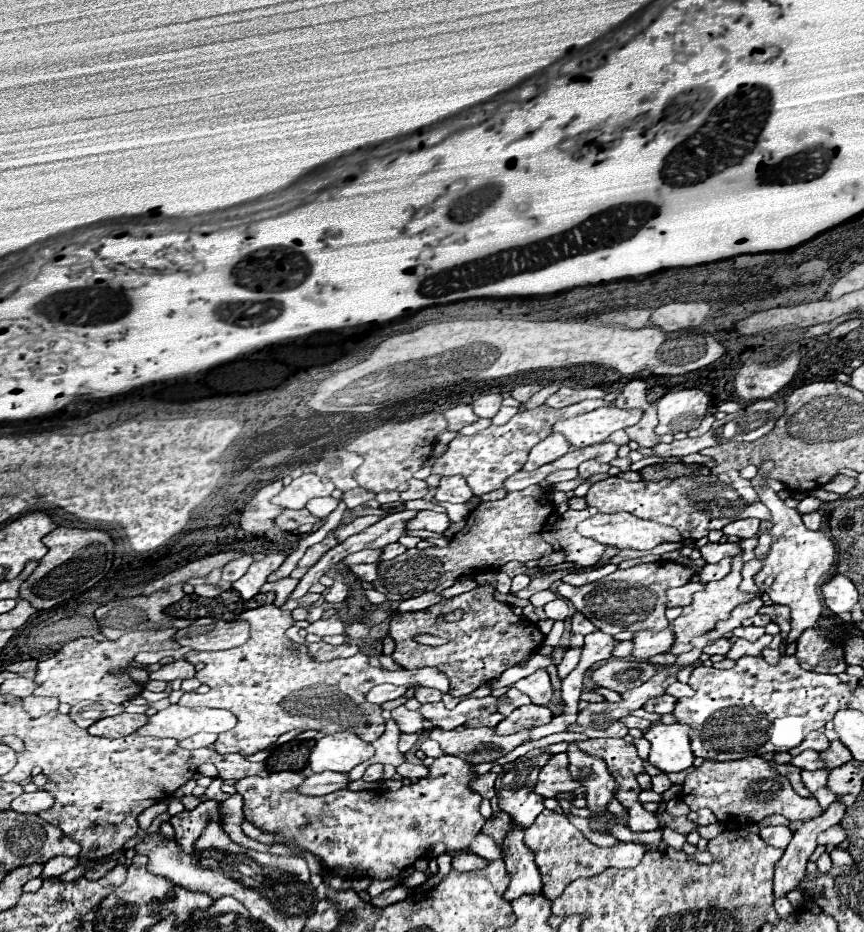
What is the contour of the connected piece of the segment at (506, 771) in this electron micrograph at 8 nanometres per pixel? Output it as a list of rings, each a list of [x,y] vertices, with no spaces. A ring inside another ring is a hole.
[[[533,750],[525,756],[521,756],[521,758],[523,760],[515,760],[511,764],[503,766],[503,772],[497,776],[495,790],[497,790],[497,798],[499,798],[499,810],[507,812],[517,826],[529,828],[535,822],[535,818],[545,810],[543,796],[537,796],[533,792],[533,788],[535,788],[535,782],[537,782],[539,768],[545,764],[547,758],[551,758],[551,754],[543,754],[541,750]]]

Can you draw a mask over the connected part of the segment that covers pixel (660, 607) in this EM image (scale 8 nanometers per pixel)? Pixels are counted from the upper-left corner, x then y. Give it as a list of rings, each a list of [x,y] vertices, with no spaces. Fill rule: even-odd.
[[[659,560],[651,564],[637,564],[631,568],[617,568],[613,574],[585,584],[585,586],[569,586],[559,584],[557,594],[567,598],[583,616],[587,616],[601,632],[607,634],[619,634],[623,630],[629,632],[641,632],[641,630],[665,630],[667,618],[665,618],[665,592],[673,586],[683,586],[693,578],[693,570],[685,568],[675,562]]]

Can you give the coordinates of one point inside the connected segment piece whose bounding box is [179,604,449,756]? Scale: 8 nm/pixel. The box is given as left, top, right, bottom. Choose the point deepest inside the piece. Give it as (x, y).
(273, 687)

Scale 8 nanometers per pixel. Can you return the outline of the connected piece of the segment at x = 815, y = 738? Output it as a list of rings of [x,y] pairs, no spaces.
[[[811,732],[811,734],[807,734],[807,738],[805,738],[797,748],[793,748],[789,754],[795,756],[795,754],[807,750],[807,748],[813,748],[813,750],[817,750],[817,752],[823,752],[825,748],[829,748],[829,740],[825,738],[823,732]]]

